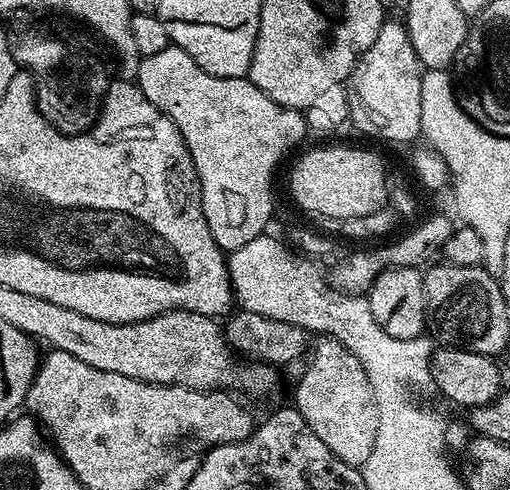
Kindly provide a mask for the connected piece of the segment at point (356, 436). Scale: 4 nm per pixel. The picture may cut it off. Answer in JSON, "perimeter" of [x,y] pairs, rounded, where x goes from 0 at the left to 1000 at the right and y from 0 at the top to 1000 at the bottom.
{"perimeter":[[[637,694],[614,698],[616,722],[584,778],[573,827],[596,847],[596,863],[620,880],[651,929],[675,937],[675,945],[708,953],[722,929],[729,929],[729,910],[737,904],[741,824],[706,733],[684,720],[669,696]]]}

